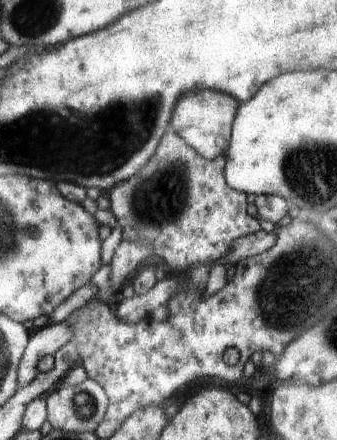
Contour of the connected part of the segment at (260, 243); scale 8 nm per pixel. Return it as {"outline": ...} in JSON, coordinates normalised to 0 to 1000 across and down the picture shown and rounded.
{"outline":[[[772,520],[754,532],[715,536],[688,552],[685,570],[677,570],[656,598],[665,598],[674,607],[700,605],[724,589],[789,573],[816,552],[816,532],[819,523],[792,530]]]}

